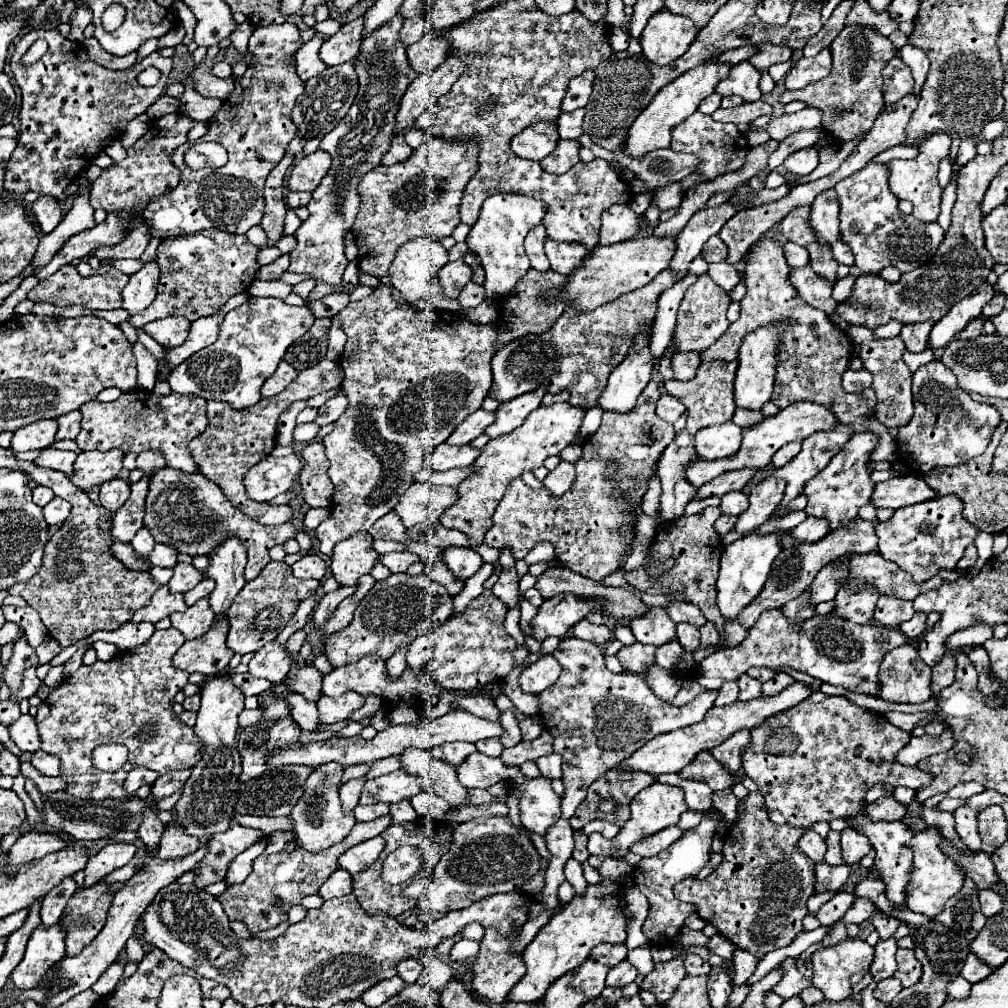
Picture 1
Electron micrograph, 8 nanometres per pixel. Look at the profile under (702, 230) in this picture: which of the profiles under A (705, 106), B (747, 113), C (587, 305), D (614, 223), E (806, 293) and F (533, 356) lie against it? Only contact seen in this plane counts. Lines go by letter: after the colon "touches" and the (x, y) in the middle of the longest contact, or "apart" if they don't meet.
A: apart
B: apart
C: touches (674, 251)
D: apart
E: apart
F: touches (673, 272)

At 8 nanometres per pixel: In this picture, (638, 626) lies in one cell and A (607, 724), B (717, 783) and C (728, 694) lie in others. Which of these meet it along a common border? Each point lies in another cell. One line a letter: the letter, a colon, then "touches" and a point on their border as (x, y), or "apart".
A: apart
B: apart
C: apart

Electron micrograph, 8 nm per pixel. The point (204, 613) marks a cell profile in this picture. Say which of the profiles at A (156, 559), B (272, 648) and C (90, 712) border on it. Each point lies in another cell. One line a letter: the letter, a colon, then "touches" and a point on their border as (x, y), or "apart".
A: apart
B: apart
C: touches (179, 631)

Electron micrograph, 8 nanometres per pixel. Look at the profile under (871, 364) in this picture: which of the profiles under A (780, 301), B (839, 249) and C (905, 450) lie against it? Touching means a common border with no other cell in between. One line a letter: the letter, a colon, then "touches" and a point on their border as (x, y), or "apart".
A: touches (874, 410)
B: apart
C: touches (912, 402)

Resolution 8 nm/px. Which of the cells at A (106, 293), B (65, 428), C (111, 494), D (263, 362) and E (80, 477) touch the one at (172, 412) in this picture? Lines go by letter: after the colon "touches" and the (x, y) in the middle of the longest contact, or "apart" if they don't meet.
A: apart
B: touches (80, 423)
C: apart
D: touches (189, 393)
E: touches (105, 451)

